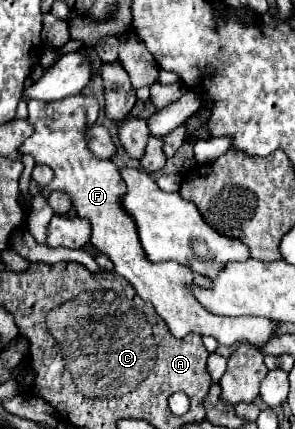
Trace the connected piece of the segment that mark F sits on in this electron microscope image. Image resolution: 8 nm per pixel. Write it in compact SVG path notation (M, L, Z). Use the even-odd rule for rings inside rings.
M83 94L61 98L57 102L29 102L29 122L35 126L35 132L21 144L21 152L31 154L37 164L47 164L53 170L54 178L43 189L43 197L47 200L57 190L65 190L73 196L77 216L91 220L91 244L111 258L115 272L127 278L143 300L155 306L157 314L167 322L175 338L185 338L187 334L213 336L223 346L235 346L239 342L263 346L275 338L279 322L273 322L271 318L229 318L205 310L191 292L191 286L209 288L209 278L173 260L155 264L145 258L145 250L141 250L141 242L137 238L137 228L119 204L119 198L125 194L125 182L119 166L111 160L95 158L87 146L87 130L95 124L97 114L97 100Z

